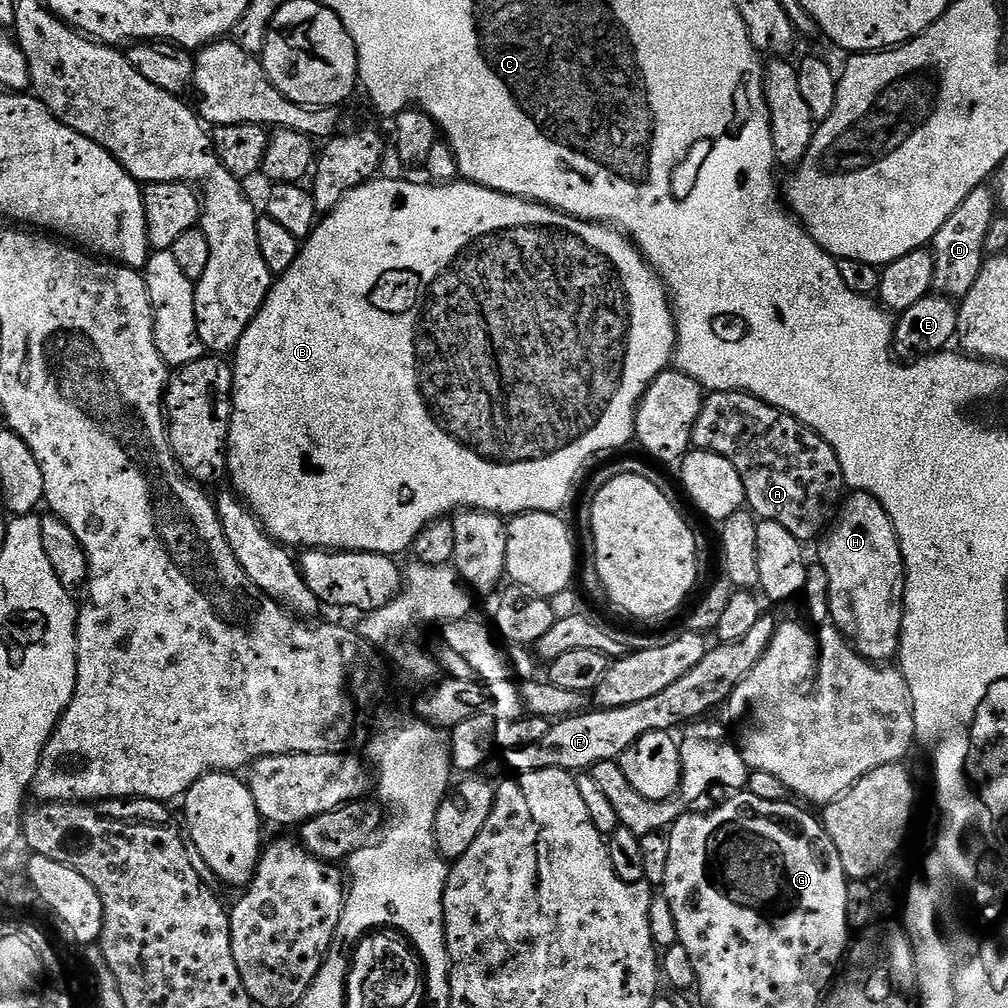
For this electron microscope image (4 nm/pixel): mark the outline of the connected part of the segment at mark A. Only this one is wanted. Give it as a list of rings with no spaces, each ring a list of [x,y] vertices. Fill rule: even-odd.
[[[714,392],[705,395],[702,410],[694,422],[691,447],[702,452],[713,452],[732,463],[740,471],[747,507],[760,520],[786,526],[786,530],[790,530],[790,534],[794,534],[794,538],[801,542],[815,541],[829,527],[846,492],[842,466],[835,450],[813,428],[807,428],[789,412],[783,412],[748,392]]]

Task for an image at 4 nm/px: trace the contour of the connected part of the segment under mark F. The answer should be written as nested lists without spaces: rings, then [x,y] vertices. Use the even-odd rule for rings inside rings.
[[[768,614],[761,615],[759,622],[743,638],[738,638],[738,642],[717,643],[709,647],[708,656],[702,658],[702,662],[698,662],[698,666],[694,666],[690,674],[685,674],[668,689],[662,690],[662,694],[653,694],[643,702],[630,702],[630,706],[596,706],[593,707],[593,712],[585,710],[577,712],[574,716],[565,716],[553,722],[550,730],[546,730],[546,734],[539,742],[517,748],[505,747],[505,766],[512,774],[547,768],[557,768],[563,772],[576,774],[581,770],[592,769],[598,762],[619,761],[624,751],[634,746],[634,742],[638,742],[642,734],[672,732],[676,727],[679,729],[689,722],[707,717],[711,713],[708,711],[727,702],[738,682],[742,682],[742,678],[746,678],[746,674],[750,674],[750,670],[758,666],[762,654],[766,654],[766,646],[770,646],[777,627],[778,620]]]

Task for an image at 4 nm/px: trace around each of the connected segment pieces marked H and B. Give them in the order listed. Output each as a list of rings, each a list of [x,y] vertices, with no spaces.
[[[853,491],[851,495],[839,505],[838,515],[819,541],[818,562],[830,578],[830,620],[867,660],[888,662],[900,651],[904,617],[906,573],[900,540],[878,498],[868,492]]]
[[[463,178],[451,183],[425,182],[426,184],[415,184],[412,180],[380,179],[367,180],[354,190],[350,190],[340,199],[338,206],[334,206],[334,210],[317,223],[308,239],[301,243],[298,258],[294,258],[294,266],[290,266],[290,270],[286,270],[283,276],[275,277],[266,302],[262,302],[254,322],[246,326],[246,334],[242,334],[234,359],[231,361],[234,390],[228,431],[227,479],[232,479],[231,487],[236,495],[251,508],[265,530],[279,544],[291,546],[296,550],[322,548],[337,552],[377,552],[383,556],[395,557],[396,552],[407,553],[411,549],[416,536],[427,524],[447,517],[457,510],[478,508],[481,512],[495,512],[505,518],[511,518],[521,512],[559,513],[560,507],[567,502],[568,495],[572,492],[572,483],[575,482],[576,475],[583,470],[584,463],[595,452],[608,452],[611,448],[624,448],[628,443],[633,443],[636,435],[636,410],[640,406],[640,400],[649,386],[674,360],[676,317],[668,289],[664,287],[664,281],[660,279],[655,268],[644,259],[640,249],[619,228],[580,220],[577,216],[568,216],[565,212],[559,212],[557,208],[538,204],[535,200],[524,200],[521,196],[504,194],[481,184],[469,184]]]

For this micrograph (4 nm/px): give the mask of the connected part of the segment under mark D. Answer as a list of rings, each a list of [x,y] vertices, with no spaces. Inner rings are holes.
[[[981,186],[964,199],[962,206],[958,206],[958,210],[954,210],[954,214],[946,218],[946,222],[942,222],[942,230],[938,230],[930,245],[934,258],[934,288],[939,295],[962,298],[968,293],[970,286],[978,282],[978,274],[986,259],[986,234],[990,234],[990,226],[997,215],[998,201],[995,191],[991,187]]]

